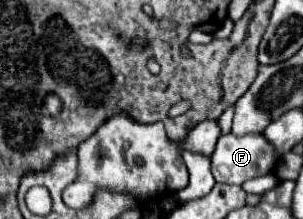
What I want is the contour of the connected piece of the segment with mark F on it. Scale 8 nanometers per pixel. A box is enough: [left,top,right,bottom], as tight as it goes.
[212,134,278,184]

